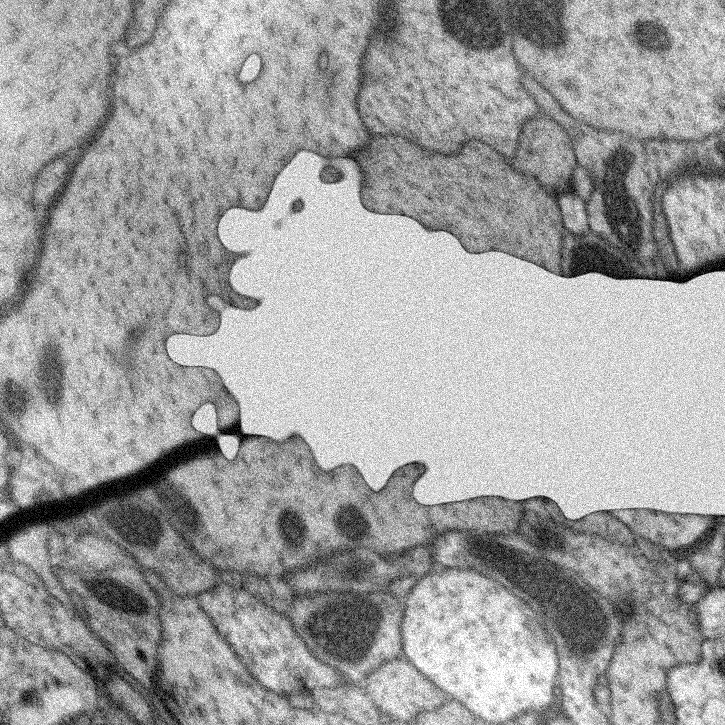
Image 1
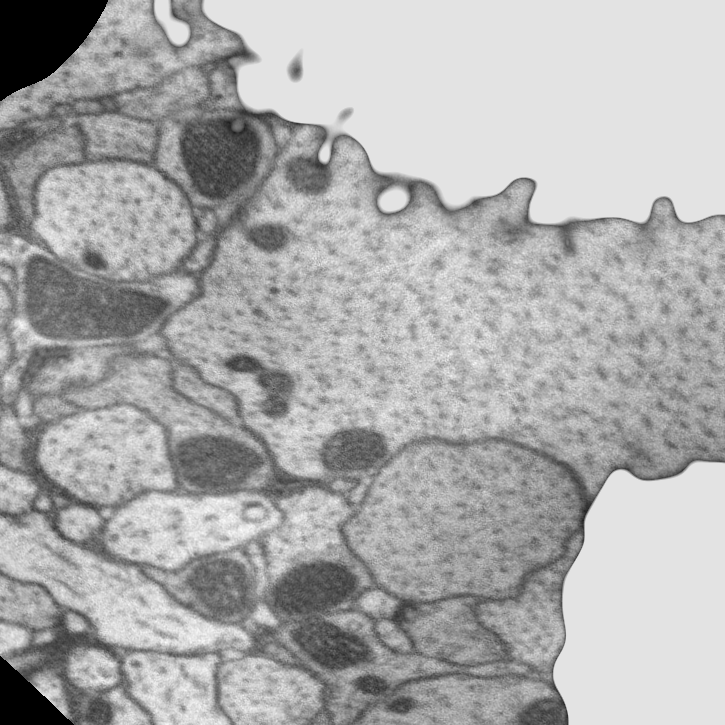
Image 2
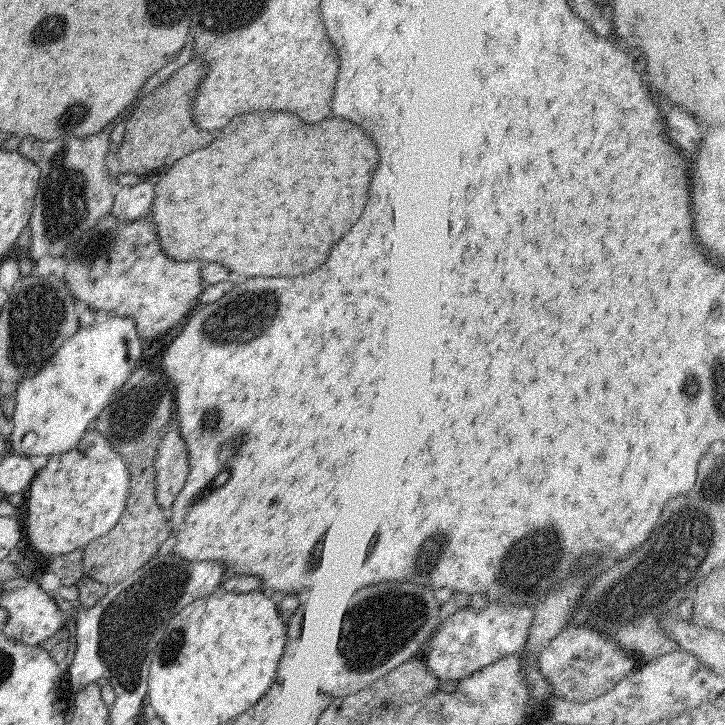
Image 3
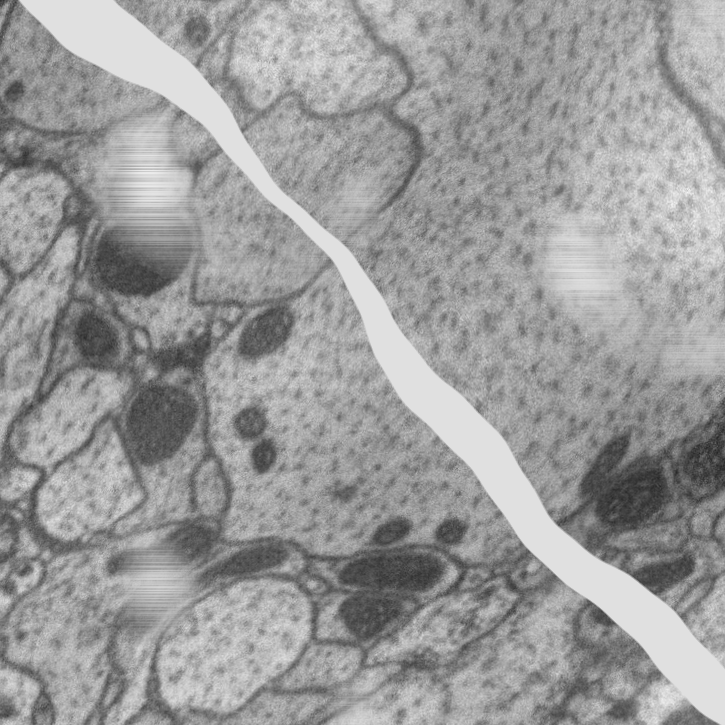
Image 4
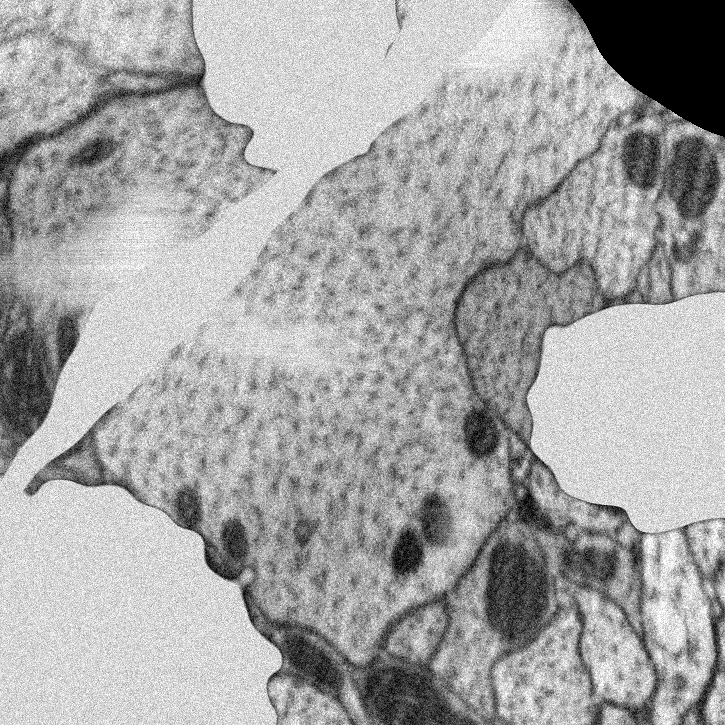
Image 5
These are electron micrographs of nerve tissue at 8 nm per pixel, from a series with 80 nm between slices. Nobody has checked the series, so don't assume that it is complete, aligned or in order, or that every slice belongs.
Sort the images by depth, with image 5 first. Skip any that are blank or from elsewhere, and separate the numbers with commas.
5, 4, 1, 2, 3

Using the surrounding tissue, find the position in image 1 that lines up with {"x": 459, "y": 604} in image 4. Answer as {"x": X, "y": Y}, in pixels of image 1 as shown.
{"x": 269, "y": 620}

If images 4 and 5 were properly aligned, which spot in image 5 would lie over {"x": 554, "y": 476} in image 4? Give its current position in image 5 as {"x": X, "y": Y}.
{"x": 130, "y": 444}

